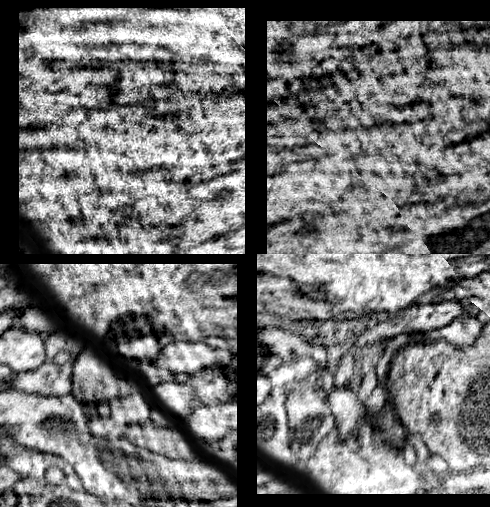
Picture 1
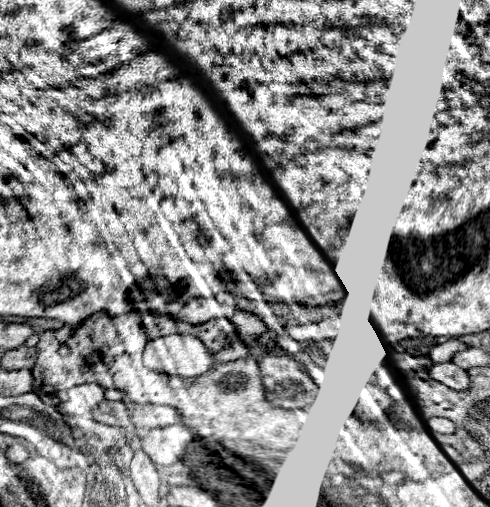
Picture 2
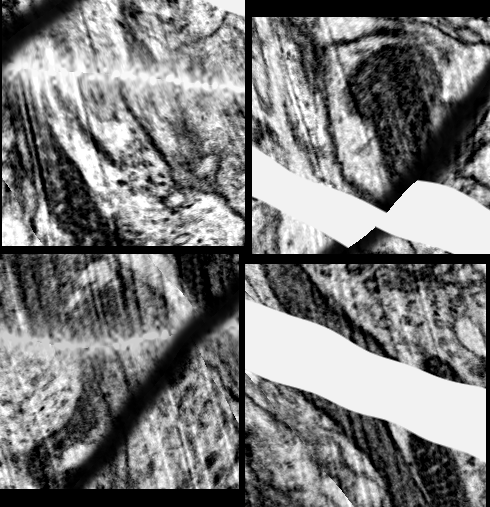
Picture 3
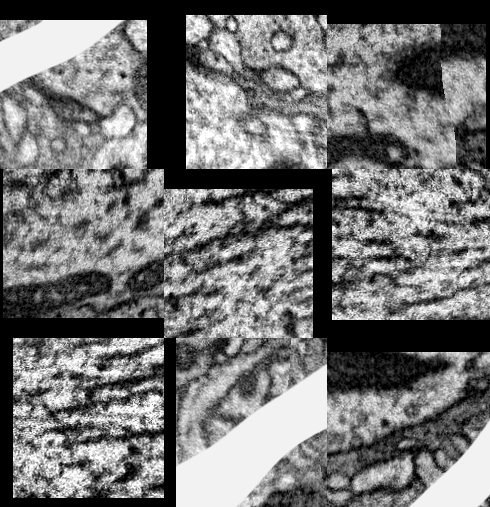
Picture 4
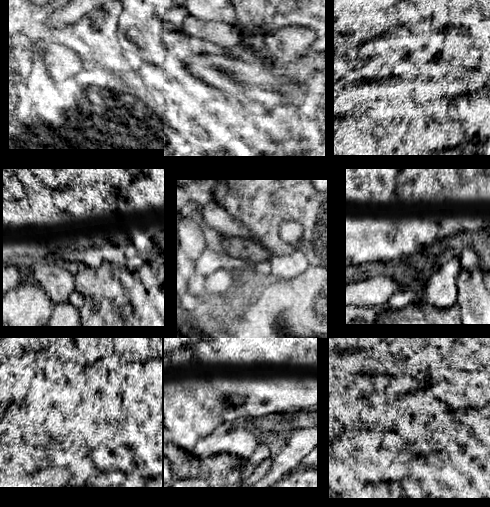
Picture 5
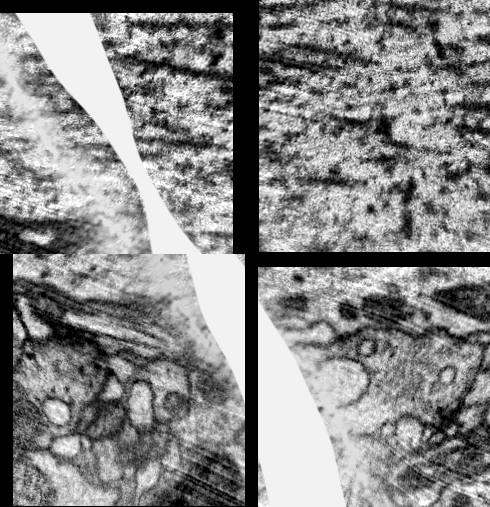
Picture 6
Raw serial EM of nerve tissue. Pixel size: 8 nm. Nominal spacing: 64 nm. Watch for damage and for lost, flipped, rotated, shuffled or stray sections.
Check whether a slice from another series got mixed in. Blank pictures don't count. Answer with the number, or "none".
3

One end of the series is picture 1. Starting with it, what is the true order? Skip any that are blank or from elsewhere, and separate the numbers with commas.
1, 2, 6, 5, 4

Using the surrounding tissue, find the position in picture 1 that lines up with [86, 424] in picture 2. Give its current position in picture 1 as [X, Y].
[126, 449]

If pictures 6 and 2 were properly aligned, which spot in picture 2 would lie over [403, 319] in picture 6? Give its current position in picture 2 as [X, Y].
[129, 302]

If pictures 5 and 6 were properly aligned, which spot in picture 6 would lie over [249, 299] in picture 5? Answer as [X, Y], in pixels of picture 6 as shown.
[97, 478]

